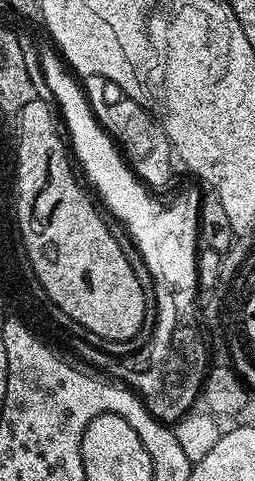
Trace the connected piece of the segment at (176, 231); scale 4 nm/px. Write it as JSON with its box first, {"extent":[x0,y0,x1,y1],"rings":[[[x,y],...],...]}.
{"extent":[38,44,202,276],"rings":[[[47,44],[39,48],[38,62],[42,65],[42,78],[50,89],[49,97],[62,105],[60,118],[80,170],[82,165],[84,178],[86,173],[85,181],[94,185],[93,193],[100,202],[102,197],[101,205],[106,205],[122,221],[123,228],[134,241],[133,249],[144,260],[144,264],[148,264],[148,272],[162,276],[169,266],[175,266],[193,275],[196,270],[196,251],[200,246],[198,205],[202,202],[202,194],[199,191],[182,190],[175,198],[157,198],[158,194],[127,166],[114,139],[103,129],[91,110],[83,83],[68,69],[61,53],[53,45]]]}

